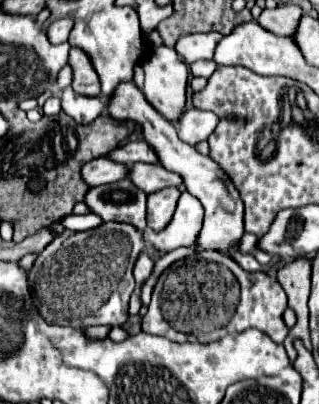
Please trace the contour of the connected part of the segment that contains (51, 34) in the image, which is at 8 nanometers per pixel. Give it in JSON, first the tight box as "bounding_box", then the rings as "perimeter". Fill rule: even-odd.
{"bounding_box":[48,18,74,44],"perimeter":[[[60,18],[60,20],[52,22],[50,28],[48,28],[48,38],[50,38],[50,42],[54,42],[54,44],[66,42],[68,36],[70,36],[72,26],[74,26],[74,20],[72,20],[72,18]]]}

